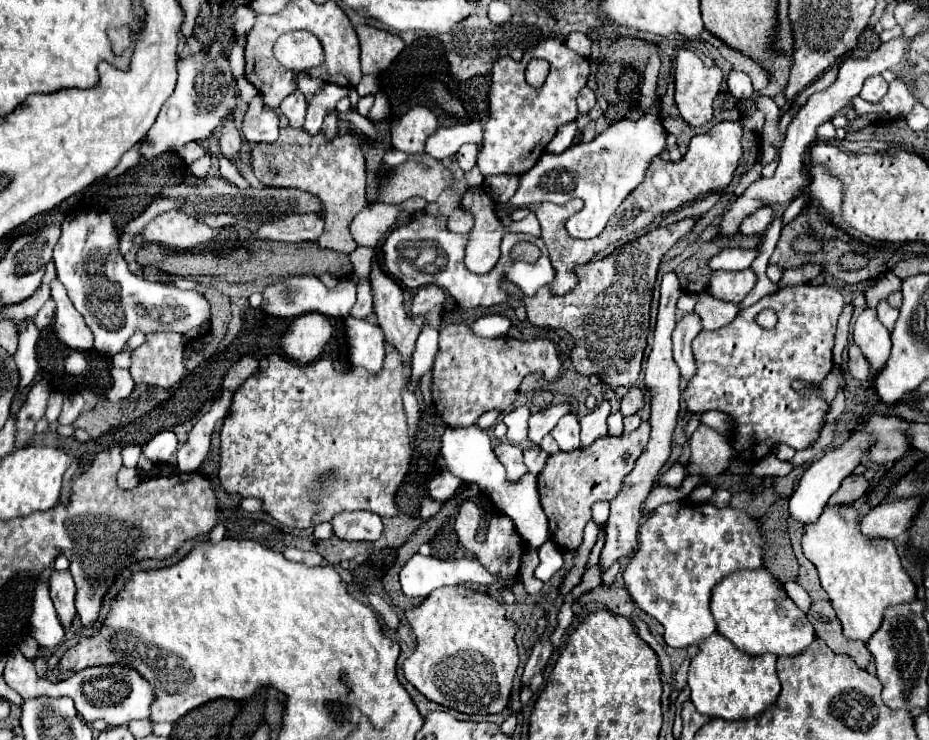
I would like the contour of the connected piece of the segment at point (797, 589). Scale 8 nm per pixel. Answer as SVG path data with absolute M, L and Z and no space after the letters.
M784 582L782 584L782 588L786 590L786 594L794 600L794 604L802 610L802 612L806 612L808 608L810 608L810 596L808 596L808 592L798 584L798 582Z

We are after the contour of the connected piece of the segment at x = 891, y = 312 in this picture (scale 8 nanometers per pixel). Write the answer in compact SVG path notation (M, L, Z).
M882 300L882 302L878 304L876 310L878 310L878 318L880 318L880 322L882 322L890 332L892 332L892 326L896 324L896 318L898 318L898 310L890 308L886 300Z

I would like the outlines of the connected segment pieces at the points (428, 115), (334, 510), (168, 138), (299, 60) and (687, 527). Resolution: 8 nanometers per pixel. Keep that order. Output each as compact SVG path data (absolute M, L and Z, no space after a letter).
M424 106L408 110L392 124L392 146L406 154L424 154L424 142L440 128L438 116Z
M390 350L386 360L384 360L384 368L380 374L370 376L364 370L356 370L356 372L318 372L318 374L310 374L308 380L296 380L296 362L288 360L282 354L270 354L268 356L268 366L264 370L254 372L234 394L232 398L232 406L230 412L224 420L222 432L220 432L220 440L222 440L222 448L220 448L220 484L226 492L230 494L240 494L244 498L260 498L264 502L264 510L276 518L278 522L286 524L286 526L294 526L294 528L310 528L310 526L318 526L320 522L330 522L334 518L334 514L346 512L346 510L368 510L374 512L378 516L396 516L398 508L396 508L396 492L398 486L404 478L404 474L408 472L410 460L412 460L412 450L408 448L408 436L406 436L406 414L404 414L404 404L402 404L402 392L404 386L408 384L410 378L410 370L412 366L402 366L402 358L400 354L396 354L396 350Z
M214 42L202 54L190 56L178 62L178 84L174 94L164 102L154 126L148 130L148 144L142 146L144 160L152 160L154 156L170 150L178 150L184 144L196 140L208 140L214 128L222 126L222 120L236 106L236 78L232 78L228 60L222 52L222 44Z
M288 32L274 44L276 60L292 72L312 70L324 64L324 48L320 40L308 32Z
M684 502L662 504L656 508L654 516L642 522L638 532L638 546L630 556L624 570L624 584L630 592L634 604L648 616L656 618L664 626L664 640L672 648L688 648L692 644L704 642L716 632L716 622L710 614L710 594L724 576L738 570L756 570L762 566L762 536L752 518L730 506L716 510L710 504L688 506Z

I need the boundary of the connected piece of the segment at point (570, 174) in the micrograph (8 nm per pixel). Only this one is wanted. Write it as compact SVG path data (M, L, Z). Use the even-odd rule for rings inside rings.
M644 114L638 120L620 120L608 126L592 142L572 144L560 154L542 154L532 170L520 178L520 188L510 198L514 208L542 202L566 204L572 198L582 198L583 208L565 224L568 233L578 239L598 236L622 200L644 180L648 162L664 150L666 130L656 114Z

